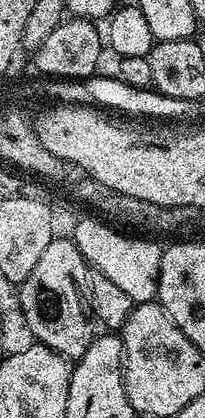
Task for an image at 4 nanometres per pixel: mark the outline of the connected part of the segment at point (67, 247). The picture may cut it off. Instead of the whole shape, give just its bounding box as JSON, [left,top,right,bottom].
[18,238,93,361]

